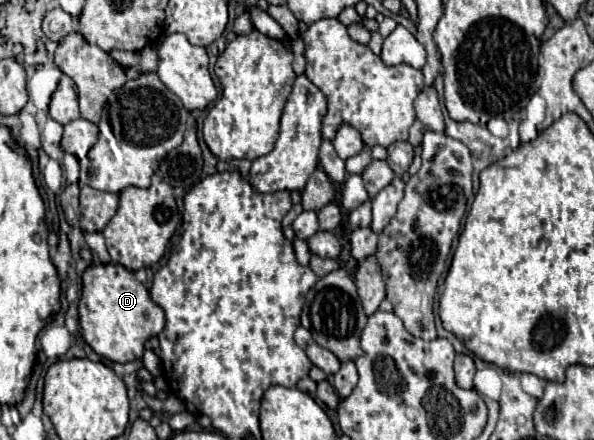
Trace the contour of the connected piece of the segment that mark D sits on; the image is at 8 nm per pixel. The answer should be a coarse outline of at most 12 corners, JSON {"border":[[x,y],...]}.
{"border":[[86,268],[78,304],[86,344],[106,360],[142,360],[164,330],[132,270]]}

